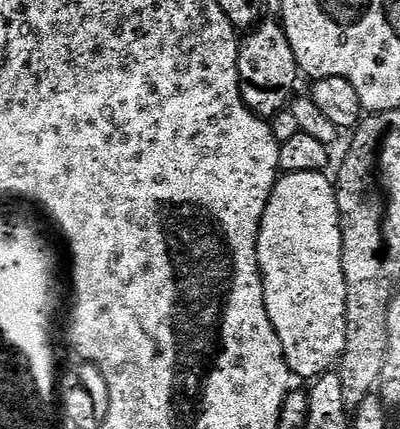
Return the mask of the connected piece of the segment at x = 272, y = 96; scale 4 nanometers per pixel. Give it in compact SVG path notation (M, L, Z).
M277 19L265 20L249 29L238 45L238 79L242 81L242 98L247 108L259 113L268 111L273 104L286 104L295 95L294 87L300 77L288 34Z

